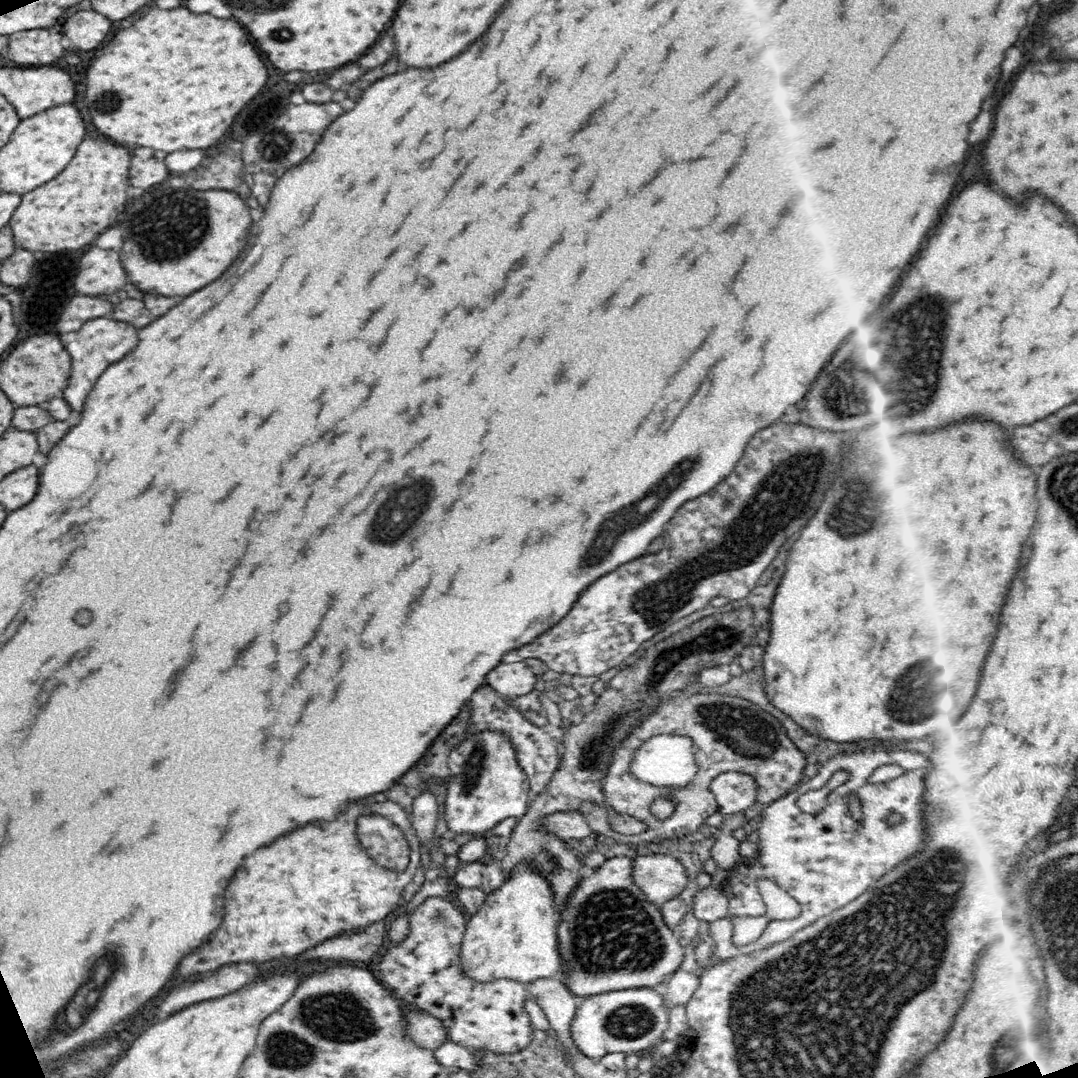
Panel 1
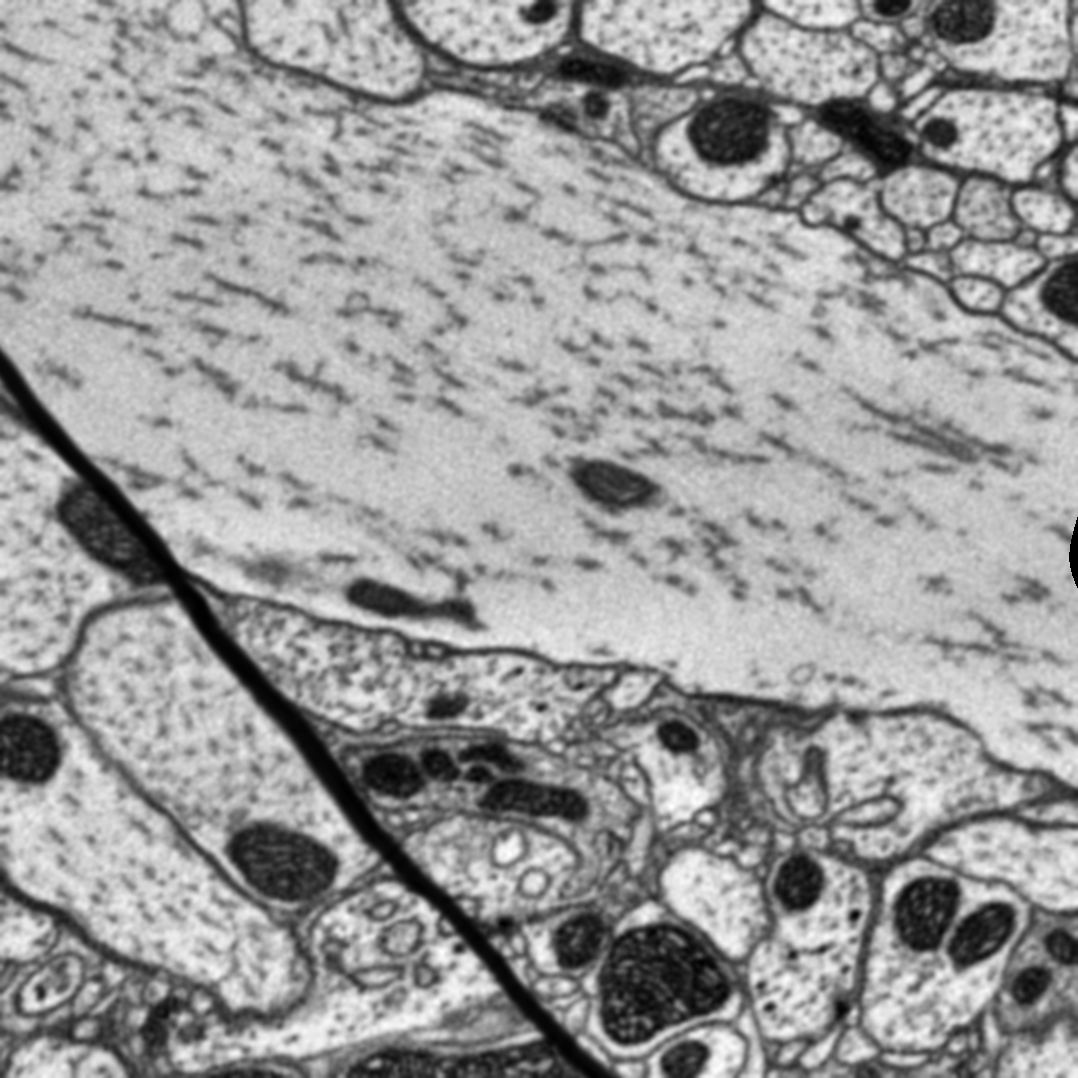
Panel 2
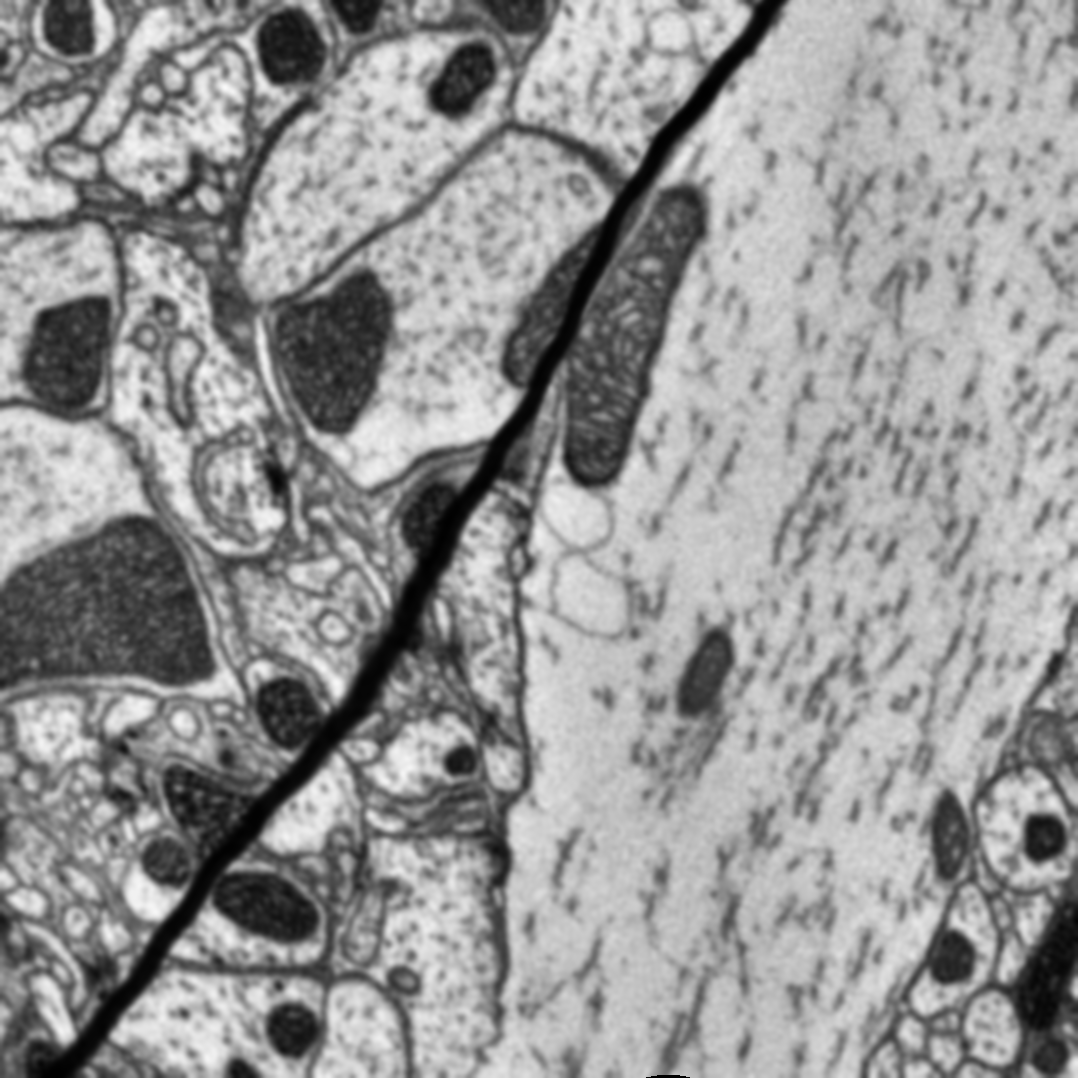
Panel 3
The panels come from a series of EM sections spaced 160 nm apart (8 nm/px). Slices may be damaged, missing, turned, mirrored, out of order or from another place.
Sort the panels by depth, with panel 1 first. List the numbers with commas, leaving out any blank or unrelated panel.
1, 2, 3

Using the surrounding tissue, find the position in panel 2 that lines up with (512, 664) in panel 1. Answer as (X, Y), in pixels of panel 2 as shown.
(620, 687)

